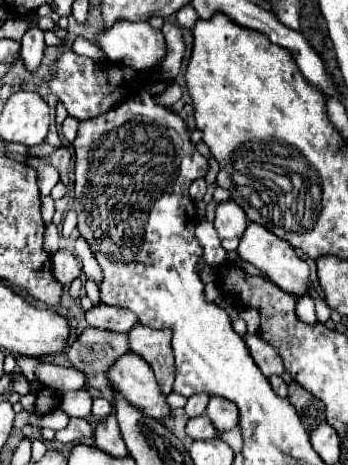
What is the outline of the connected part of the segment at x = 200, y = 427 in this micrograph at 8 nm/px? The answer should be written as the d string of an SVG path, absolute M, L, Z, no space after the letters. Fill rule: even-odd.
M206 414L190 418L186 424L186 434L192 440L204 440L204 438L214 438L218 436L218 432L214 432L214 426L210 424L210 418Z

